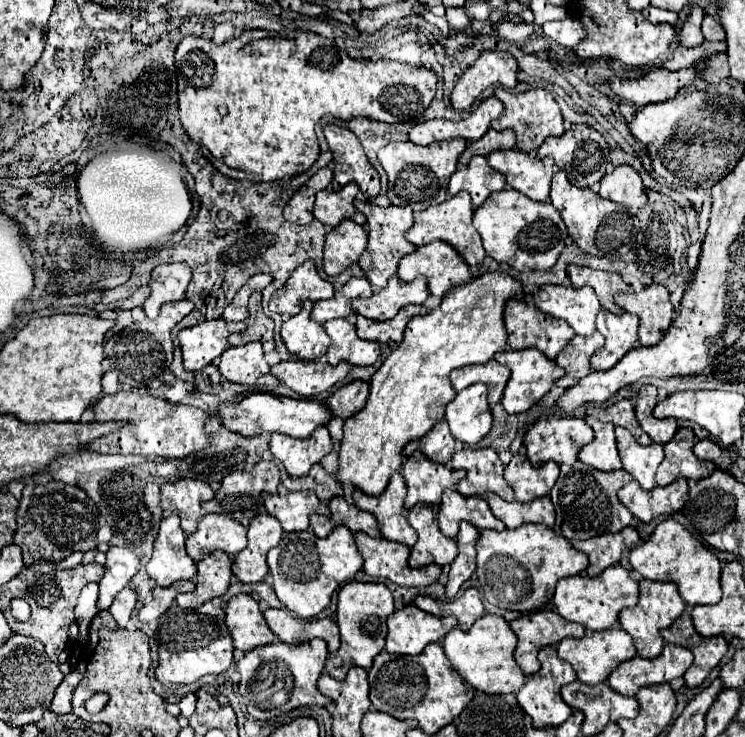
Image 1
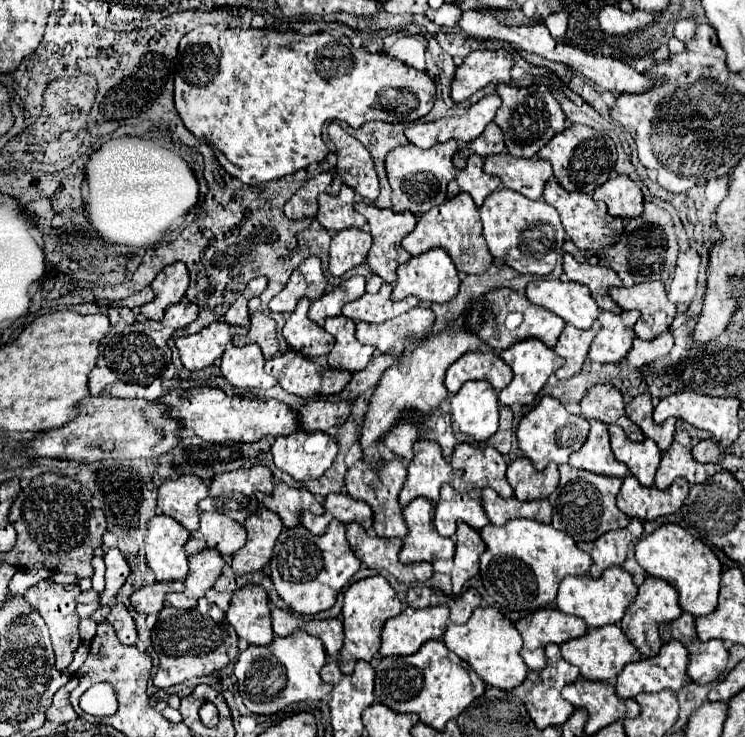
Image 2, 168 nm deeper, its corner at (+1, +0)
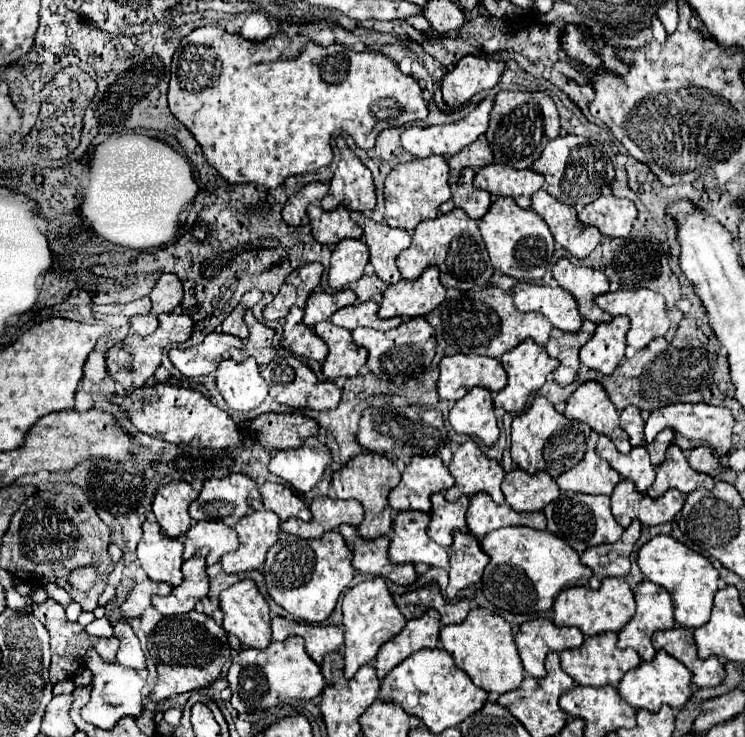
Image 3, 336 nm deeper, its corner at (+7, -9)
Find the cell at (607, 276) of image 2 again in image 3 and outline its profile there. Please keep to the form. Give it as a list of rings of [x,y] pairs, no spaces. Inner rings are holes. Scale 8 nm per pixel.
[[[559,259],[553,265],[553,277],[577,299],[577,307],[583,319],[589,319],[593,323],[607,323],[613,319],[609,313],[601,311],[595,305],[595,297],[609,291],[609,279],[603,271],[573,265],[569,259]]]

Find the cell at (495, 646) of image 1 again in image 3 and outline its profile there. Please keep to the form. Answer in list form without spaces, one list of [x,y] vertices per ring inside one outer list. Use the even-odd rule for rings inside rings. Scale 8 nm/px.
[[[477,607],[463,623],[445,625],[441,629],[441,645],[455,659],[457,667],[467,671],[473,683],[491,695],[503,695],[519,687],[519,683],[525,679],[525,669],[515,647],[511,625],[487,609]]]

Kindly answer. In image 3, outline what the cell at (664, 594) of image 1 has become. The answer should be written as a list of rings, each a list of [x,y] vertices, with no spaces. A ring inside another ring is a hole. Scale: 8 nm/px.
[[[643,581],[635,589],[637,613],[635,617],[619,631],[619,647],[635,649],[643,661],[651,661],[655,657],[655,649],[651,645],[651,637],[659,629],[675,627],[673,603],[667,589]]]

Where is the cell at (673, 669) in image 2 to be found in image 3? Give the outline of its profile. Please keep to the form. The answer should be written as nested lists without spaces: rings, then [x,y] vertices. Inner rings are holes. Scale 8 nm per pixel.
[[[657,651],[653,661],[643,661],[639,667],[627,671],[627,675],[621,679],[619,683],[619,693],[621,697],[637,707],[637,709],[647,709],[657,713],[661,709],[661,705],[669,705],[673,709],[683,709],[691,697],[691,671],[687,671],[687,667],[683,667],[683,663],[679,663],[675,657],[667,655],[665,651]]]

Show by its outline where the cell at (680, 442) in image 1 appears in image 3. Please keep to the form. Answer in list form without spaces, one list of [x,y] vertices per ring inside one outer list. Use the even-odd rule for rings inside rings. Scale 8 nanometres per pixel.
[[[671,445],[667,449],[667,457],[665,461],[657,467],[657,479],[655,483],[647,489],[649,497],[661,497],[667,489],[679,489],[681,493],[691,493],[699,487],[713,487],[715,479],[705,475],[705,473],[697,473],[695,469],[689,467],[683,451],[677,445]]]

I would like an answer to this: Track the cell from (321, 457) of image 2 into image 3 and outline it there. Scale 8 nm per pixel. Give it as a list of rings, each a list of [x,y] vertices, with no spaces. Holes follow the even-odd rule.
[[[309,437],[297,449],[275,451],[269,471],[293,485],[299,493],[307,493],[317,485],[329,463],[331,451],[317,437]]]

